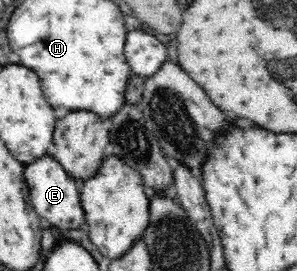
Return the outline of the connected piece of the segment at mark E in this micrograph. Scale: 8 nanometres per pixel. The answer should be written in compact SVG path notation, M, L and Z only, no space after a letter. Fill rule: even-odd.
M49 155L43 156L43 158L39 158L37 162L33 162L33 164L29 164L29 166L24 166L24 173L30 190L29 199L31 200L35 212L43 220L43 228L47 228L47 224L49 224L51 228L57 228L59 231L85 230L88 228L85 211L83 210L79 193L80 183L73 178L70 178L69 173L56 161L55 158Z

